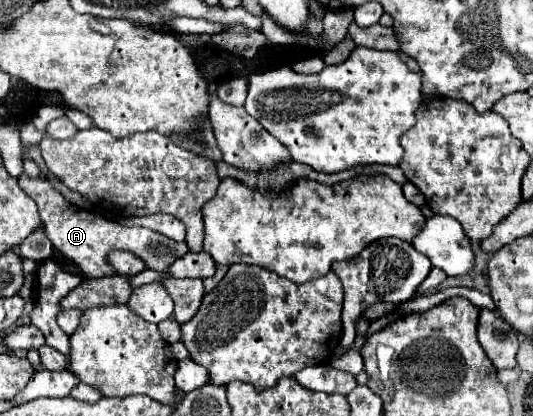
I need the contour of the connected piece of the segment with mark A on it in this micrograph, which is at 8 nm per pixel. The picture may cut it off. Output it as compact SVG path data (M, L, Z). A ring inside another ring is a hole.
M20 176L18 178L20 188L34 198L34 202L38 204L38 212L40 218L44 222L44 232L48 236L48 240L52 242L54 250L60 252L66 260L74 262L82 276L92 278L92 276L108 276L108 262L106 256L110 250L128 250L132 254L136 254L140 260L144 260L146 268L156 270L156 272L166 272L168 266L184 256L188 252L188 244L186 242L172 242L166 236L152 232L148 228L138 228L138 226L122 226L117 221L110 220L104 216L98 216L90 210L76 208L70 202L64 200L64 196L60 192L54 190L54 186L46 180L46 178L28 178L28 176Z

